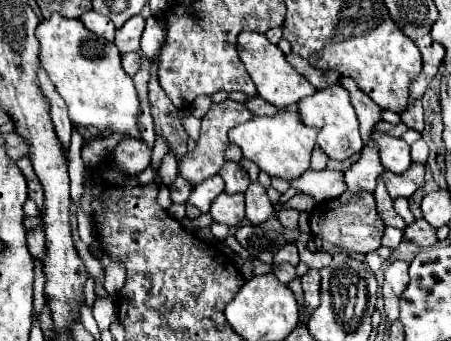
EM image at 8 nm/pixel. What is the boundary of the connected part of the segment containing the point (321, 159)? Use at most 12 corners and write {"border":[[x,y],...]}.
{"border":[[318,146],[312,152],[310,170],[324,170],[328,156]]}

